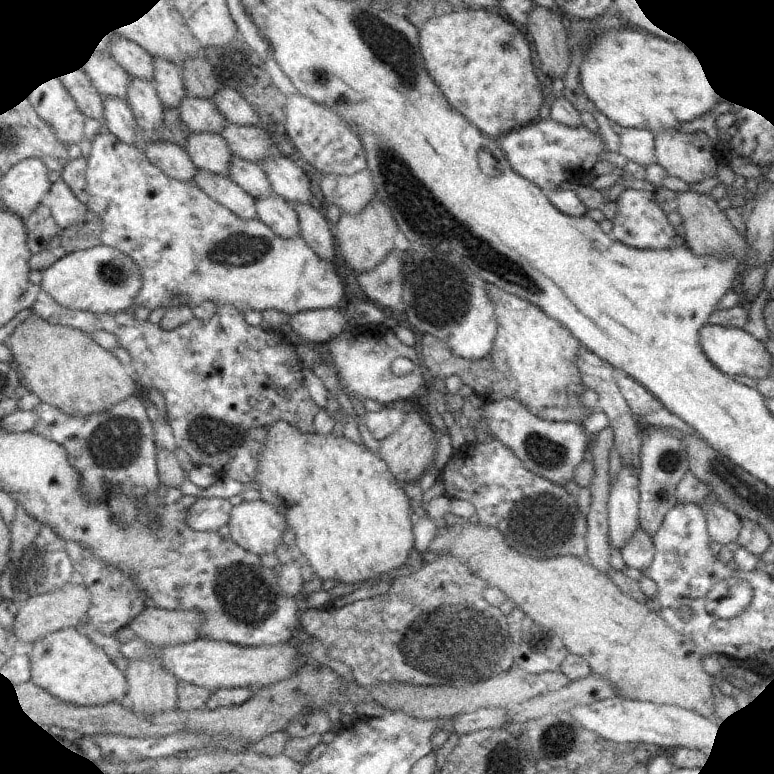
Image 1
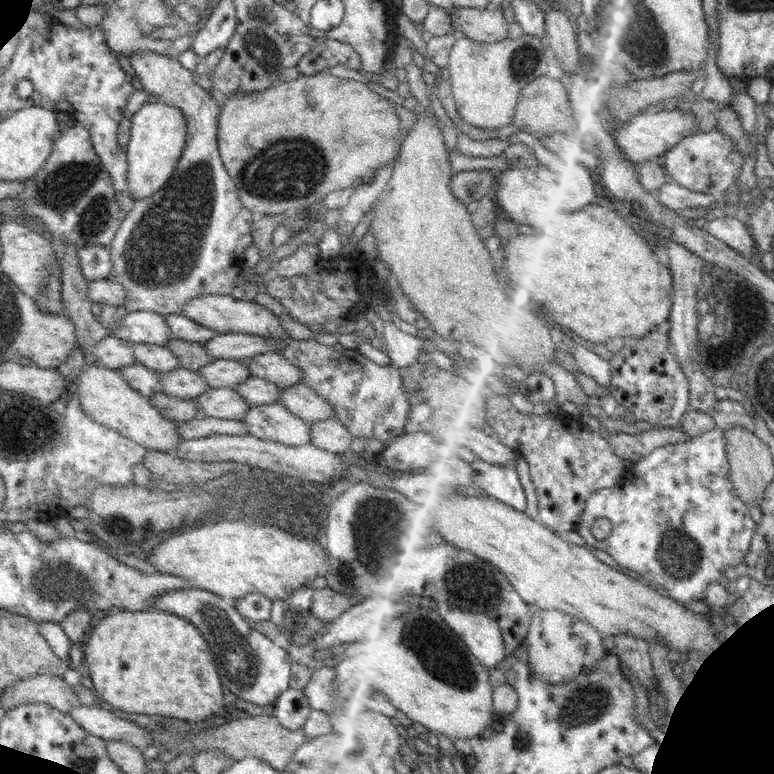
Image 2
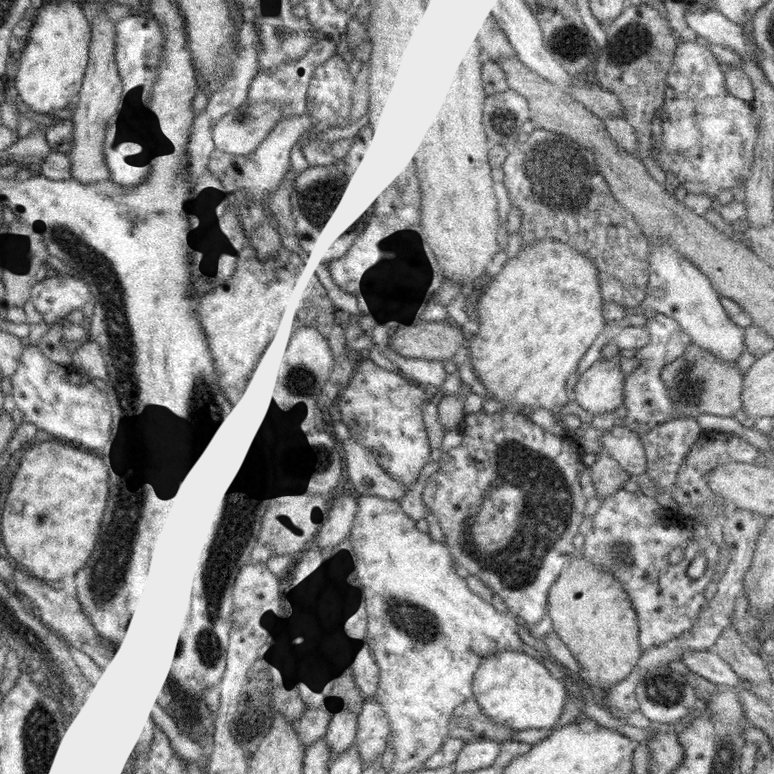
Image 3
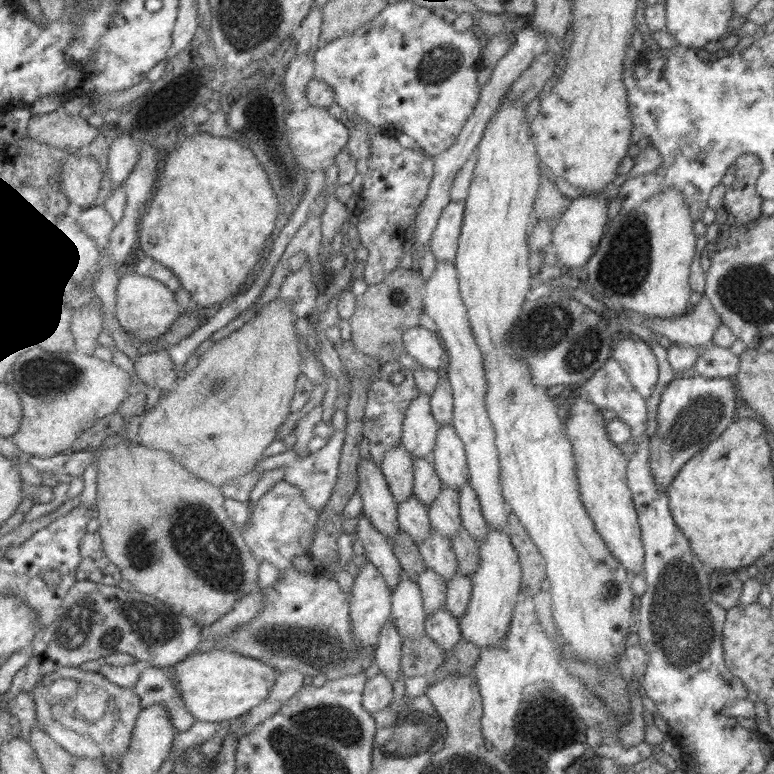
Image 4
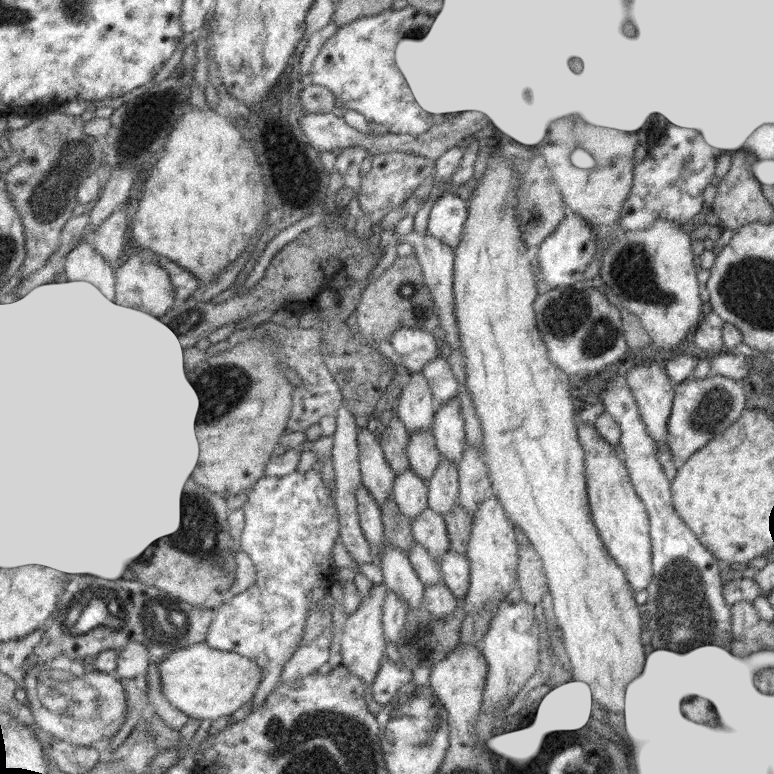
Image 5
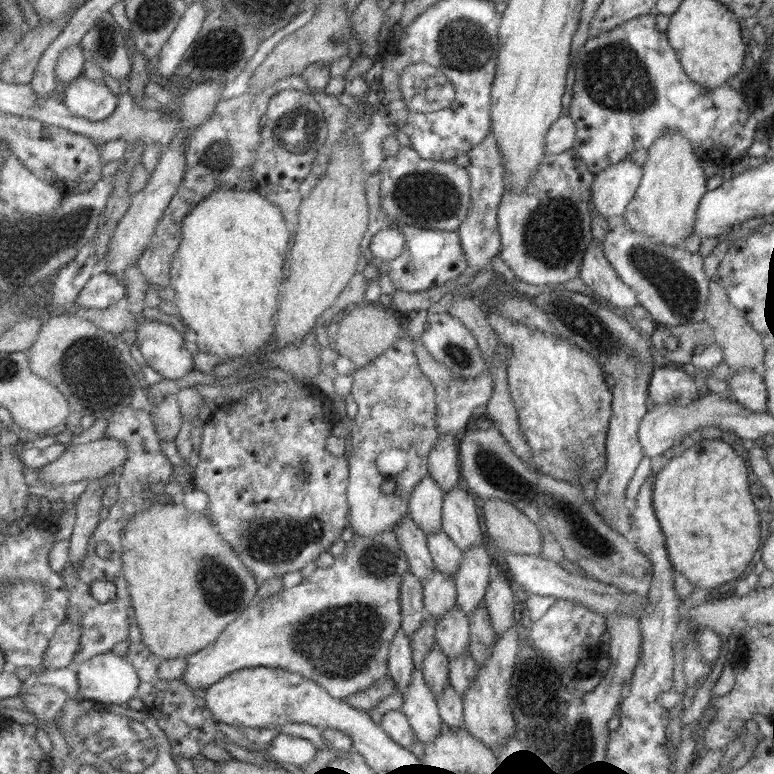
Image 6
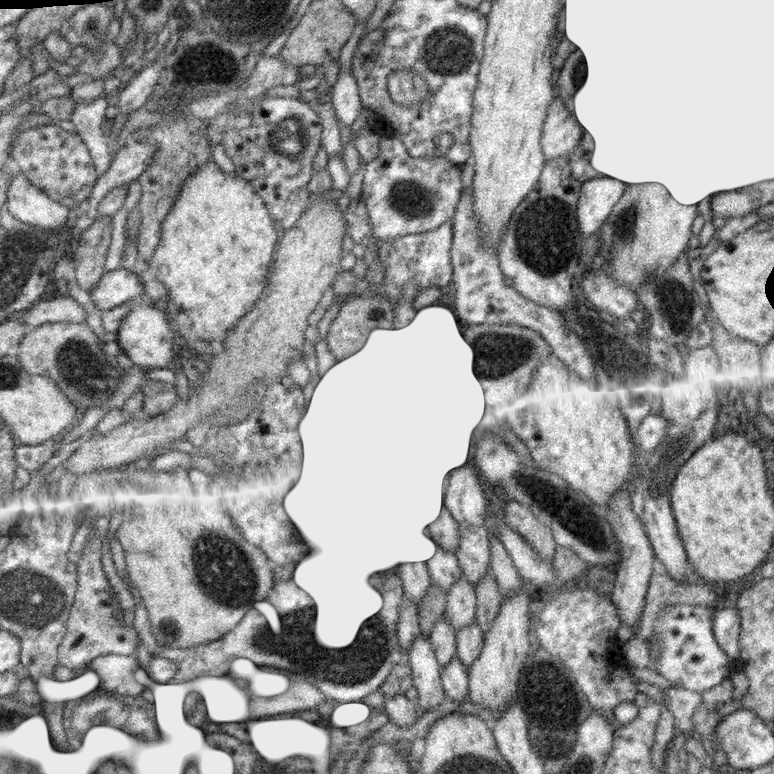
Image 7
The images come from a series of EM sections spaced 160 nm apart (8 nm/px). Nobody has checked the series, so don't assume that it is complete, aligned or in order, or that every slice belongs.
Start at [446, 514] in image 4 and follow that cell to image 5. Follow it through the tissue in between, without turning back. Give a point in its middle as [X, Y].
[442, 490]

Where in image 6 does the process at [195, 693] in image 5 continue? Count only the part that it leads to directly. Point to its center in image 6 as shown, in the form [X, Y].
[262, 697]

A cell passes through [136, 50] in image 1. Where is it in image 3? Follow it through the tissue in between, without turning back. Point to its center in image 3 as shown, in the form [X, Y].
[317, 759]

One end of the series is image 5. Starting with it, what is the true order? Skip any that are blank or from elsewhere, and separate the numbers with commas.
5, 4, 2, 7, 6, 3, 1

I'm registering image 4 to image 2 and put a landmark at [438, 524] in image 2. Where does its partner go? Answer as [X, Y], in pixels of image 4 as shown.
[506, 288]

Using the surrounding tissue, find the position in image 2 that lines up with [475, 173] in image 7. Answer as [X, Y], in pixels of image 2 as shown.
[557, 547]

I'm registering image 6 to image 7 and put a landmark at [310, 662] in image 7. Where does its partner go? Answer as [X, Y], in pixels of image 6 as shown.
[301, 664]

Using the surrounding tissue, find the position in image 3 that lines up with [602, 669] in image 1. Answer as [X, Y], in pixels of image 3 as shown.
[481, 51]

